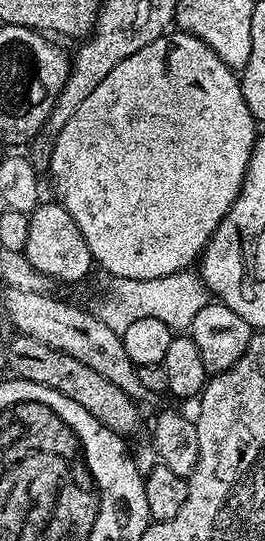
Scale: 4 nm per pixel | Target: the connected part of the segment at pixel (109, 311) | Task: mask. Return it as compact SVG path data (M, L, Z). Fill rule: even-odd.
M196 270L177 271L167 277L151 277L150 279L115 279L110 278L109 284L97 295L91 304L91 310L97 315L107 329L121 335L139 317L159 317L163 325L174 329L187 329L191 321L210 303L211 296Z

